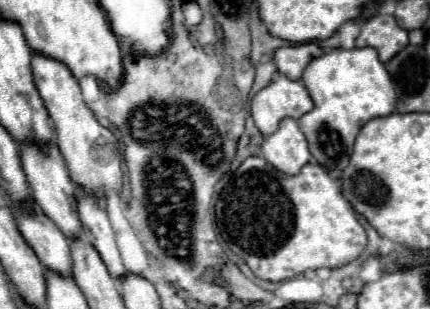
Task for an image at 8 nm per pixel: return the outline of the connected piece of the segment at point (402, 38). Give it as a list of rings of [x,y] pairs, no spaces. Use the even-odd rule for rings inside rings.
[[[373,16],[369,18],[363,28],[361,34],[357,38],[357,46],[371,46],[377,50],[379,60],[387,62],[391,60],[399,50],[403,50],[409,44],[407,40],[407,30],[403,30],[395,16]]]

